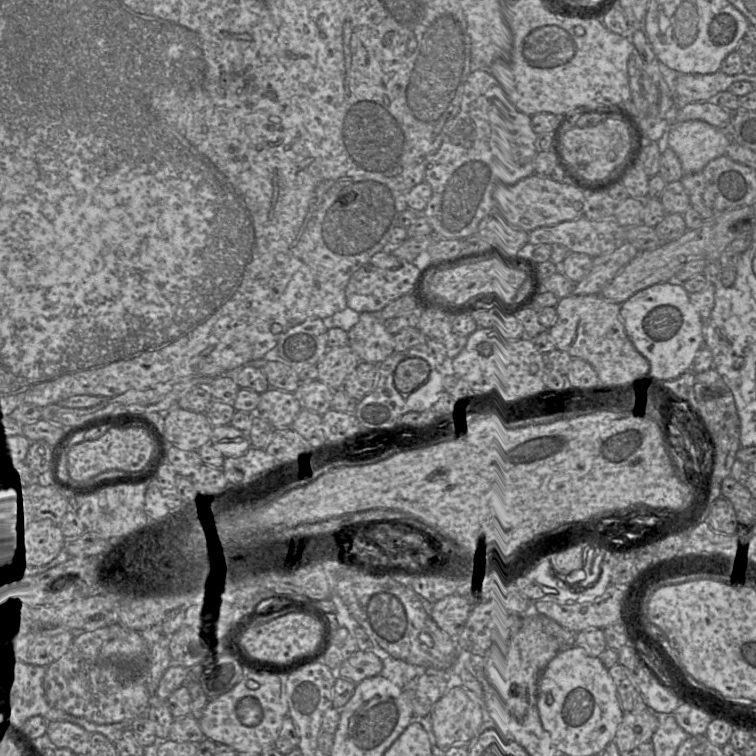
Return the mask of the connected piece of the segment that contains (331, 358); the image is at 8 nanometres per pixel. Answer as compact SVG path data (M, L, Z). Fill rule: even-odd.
M348 345L329 348L317 364L317 380L333 390L341 389L345 379L360 362L358 355Z

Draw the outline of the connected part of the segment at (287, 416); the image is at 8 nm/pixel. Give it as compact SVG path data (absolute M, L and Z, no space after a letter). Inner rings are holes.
M269 388L260 394L256 414L275 429L289 428L301 410L302 407L294 393Z

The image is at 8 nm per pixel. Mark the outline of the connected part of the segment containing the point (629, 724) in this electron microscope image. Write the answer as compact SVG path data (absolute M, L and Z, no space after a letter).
M649 708L643 711L623 712L613 741L620 753L631 751L643 743L651 742L657 727L658 715Z

